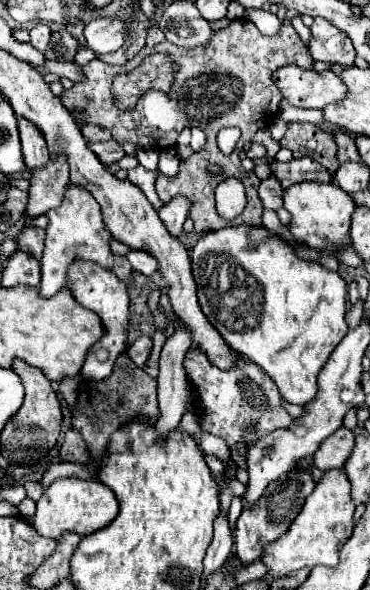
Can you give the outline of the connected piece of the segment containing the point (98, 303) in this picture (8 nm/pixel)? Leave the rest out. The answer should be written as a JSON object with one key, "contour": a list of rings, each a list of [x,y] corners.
{"contour":[[[76,261],[70,267],[70,291],[82,307],[98,313],[98,317],[102,319],[102,325],[104,325],[104,335],[88,351],[80,373],[86,379],[104,379],[104,375],[110,375],[110,371],[114,367],[114,361],[118,359],[118,355],[124,353],[124,349],[128,345],[130,299],[128,299],[126,285],[122,285],[122,281],[118,281],[118,277],[114,273],[104,271],[100,265],[86,263],[86,261]]]}

